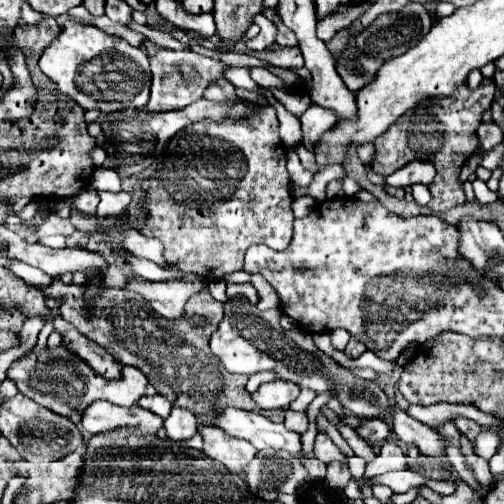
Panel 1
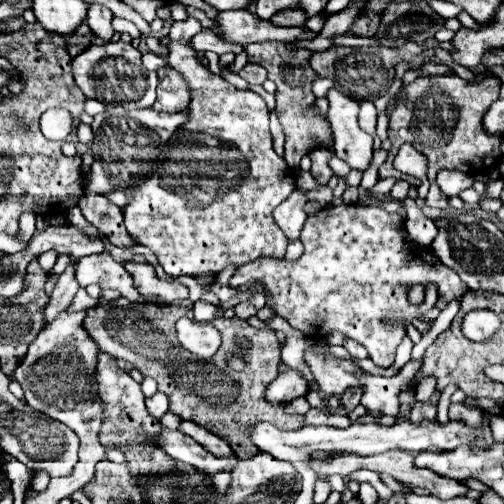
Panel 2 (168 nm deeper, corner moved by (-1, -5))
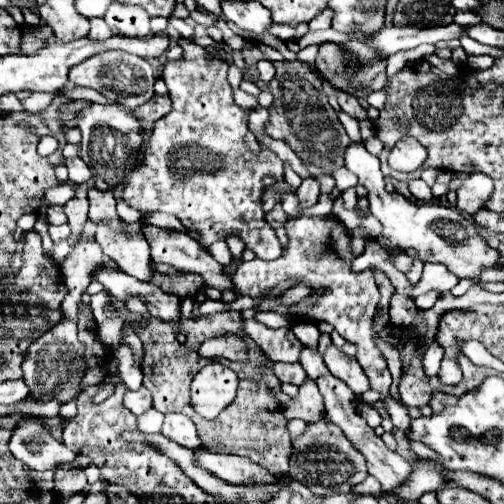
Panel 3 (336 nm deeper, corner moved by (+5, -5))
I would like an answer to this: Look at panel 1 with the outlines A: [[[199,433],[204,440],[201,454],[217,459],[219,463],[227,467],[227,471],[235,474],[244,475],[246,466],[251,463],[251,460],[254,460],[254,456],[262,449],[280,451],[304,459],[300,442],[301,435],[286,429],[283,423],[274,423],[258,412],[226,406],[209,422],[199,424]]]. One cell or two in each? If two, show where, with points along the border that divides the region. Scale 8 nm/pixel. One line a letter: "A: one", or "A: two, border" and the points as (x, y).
A: two, border (205, 423), (220, 428), (231, 436), (247, 440), (258, 450)

